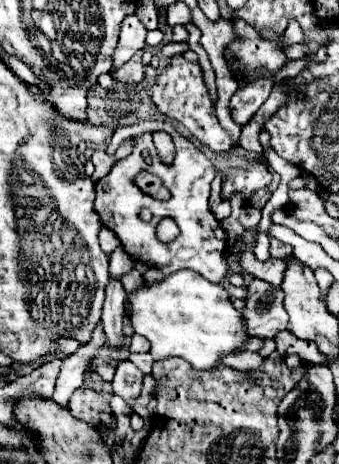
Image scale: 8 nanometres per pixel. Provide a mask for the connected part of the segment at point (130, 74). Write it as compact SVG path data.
M136 51L132 55L132 59L120 69L114 73L114 77L118 81L124 81L124 83L140 83L144 79L144 65L142 65L142 51Z

